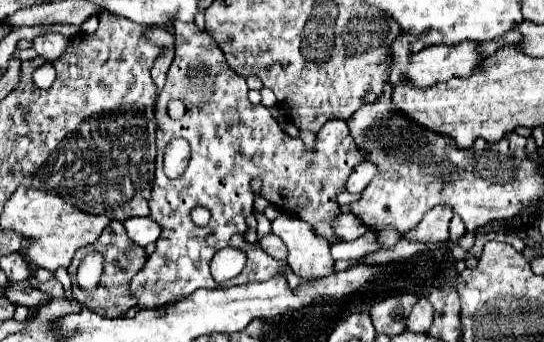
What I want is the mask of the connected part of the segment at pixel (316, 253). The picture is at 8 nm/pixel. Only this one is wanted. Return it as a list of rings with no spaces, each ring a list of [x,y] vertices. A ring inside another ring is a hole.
[[[282,213],[272,221],[272,233],[284,241],[288,249],[286,261],[298,277],[326,277],[334,271],[334,259],[328,253],[330,243],[316,235],[306,221]]]

